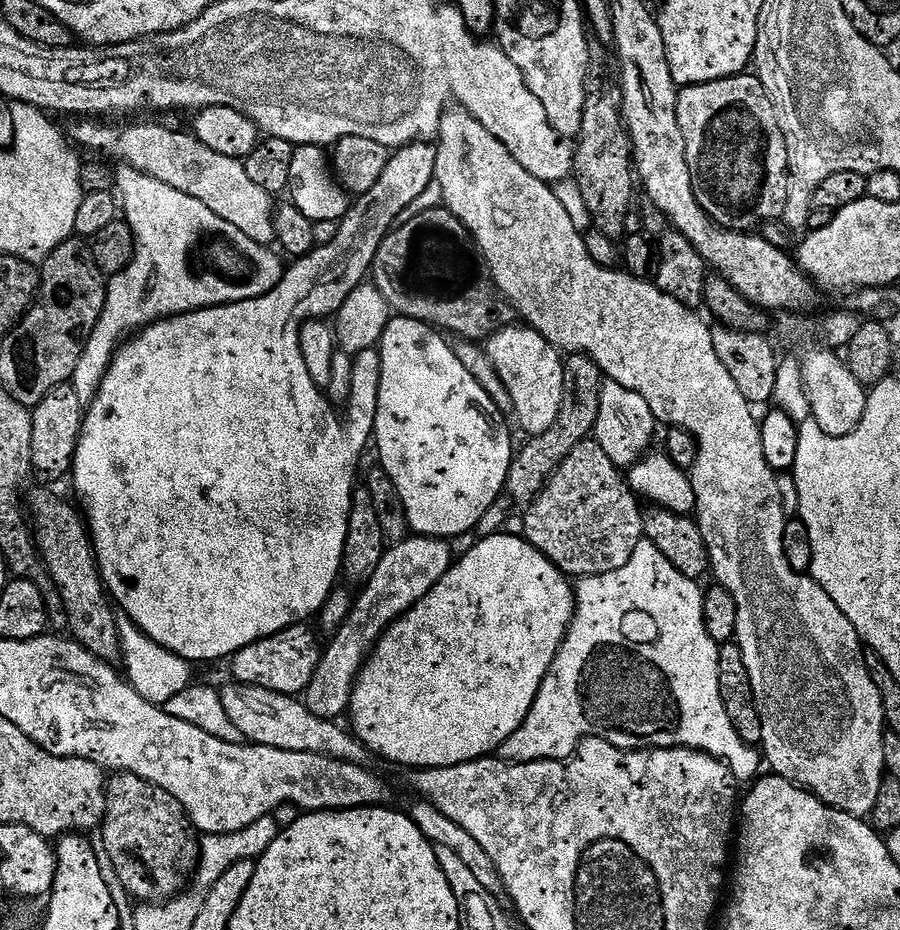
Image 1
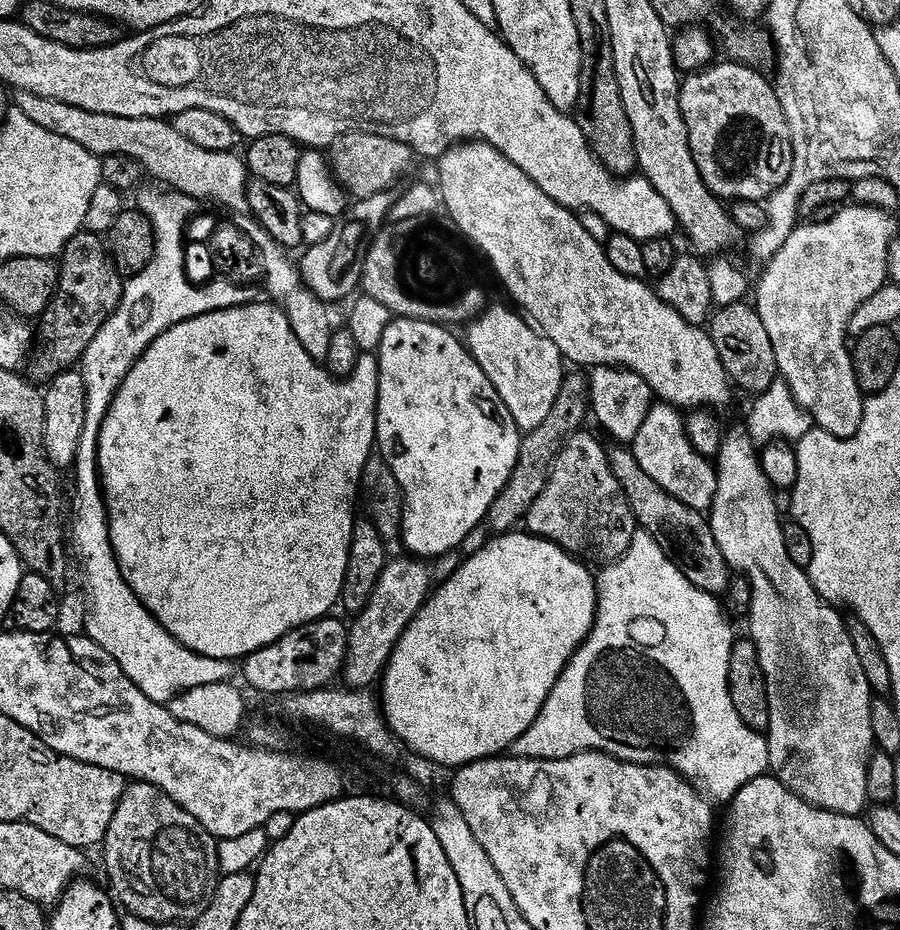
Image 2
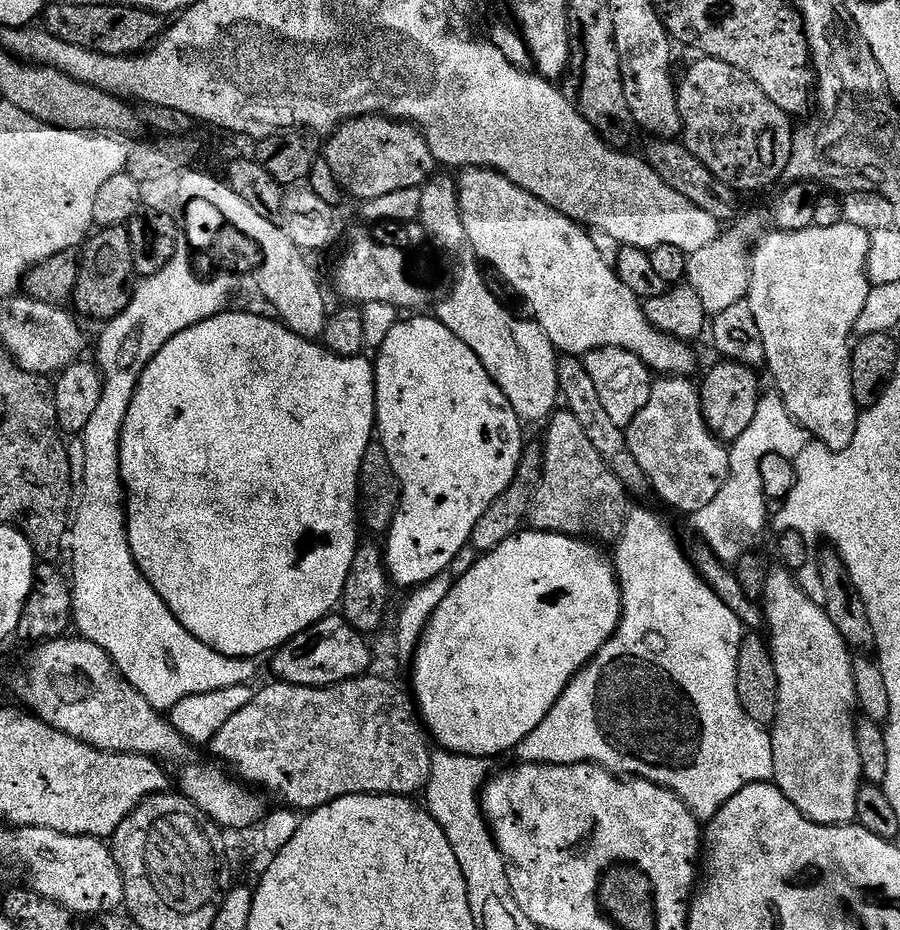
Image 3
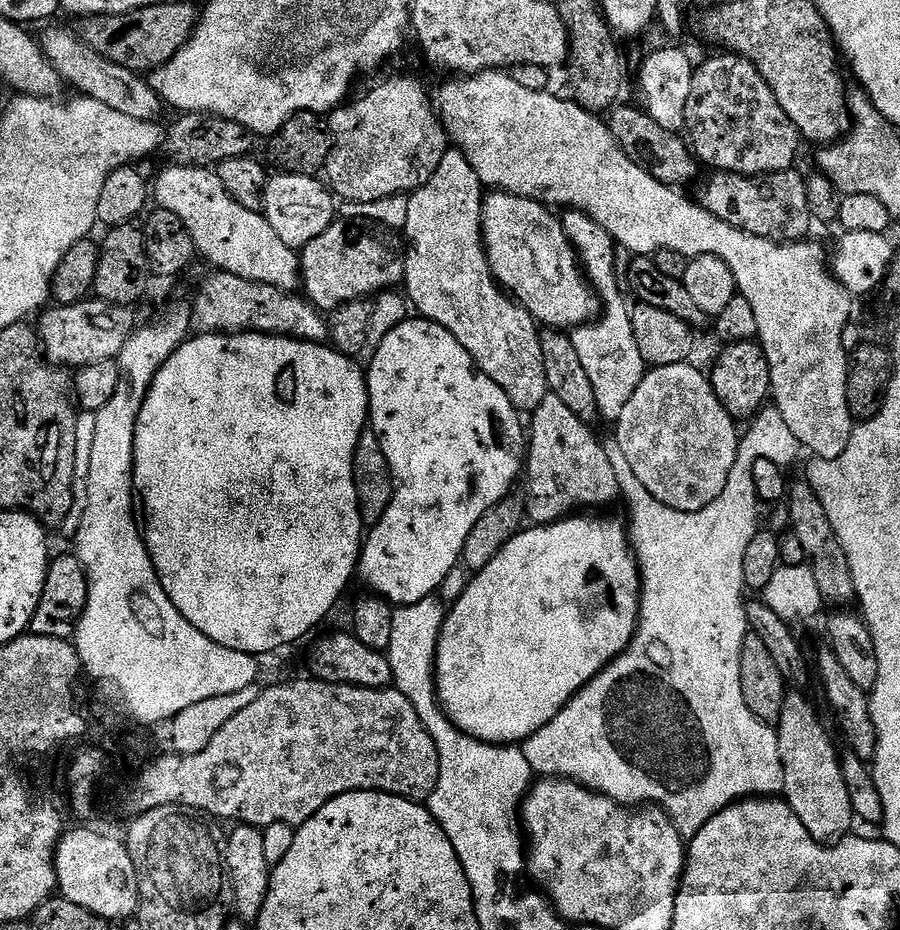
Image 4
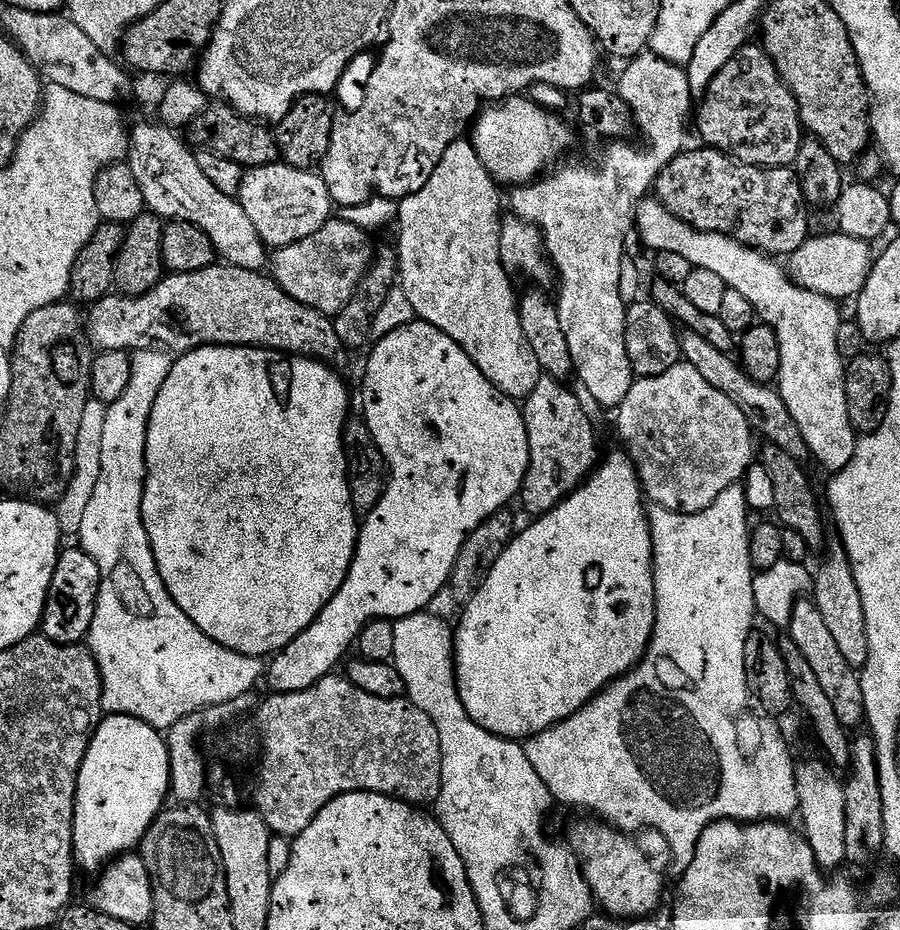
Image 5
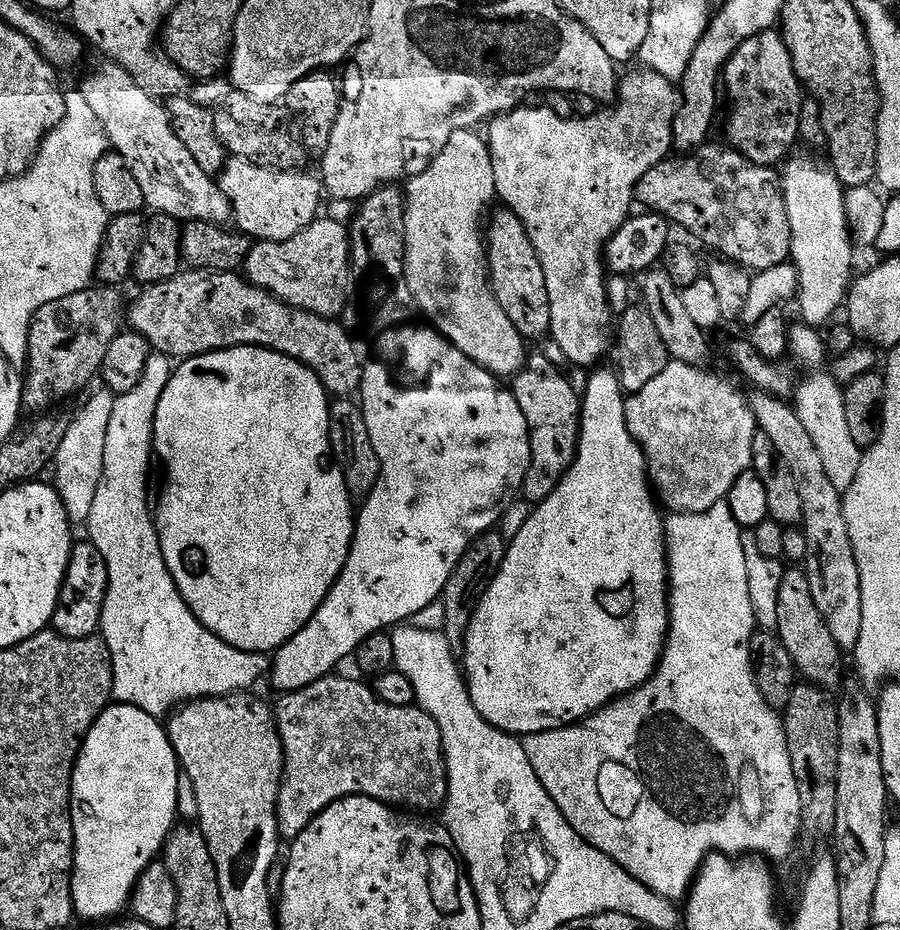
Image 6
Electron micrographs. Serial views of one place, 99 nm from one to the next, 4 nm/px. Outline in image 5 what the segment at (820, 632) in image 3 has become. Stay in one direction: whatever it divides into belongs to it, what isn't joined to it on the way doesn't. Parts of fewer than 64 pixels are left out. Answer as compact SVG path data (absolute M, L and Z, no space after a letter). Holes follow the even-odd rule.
M808 760L805 764L802 762L796 764L796 795L798 796L798 820L804 823L802 835L807 840L810 847L816 855L816 863L821 869L836 868L839 864L845 863L846 854L846 798L844 797L844 785L841 777L836 777L837 773L833 771L827 763L819 764L816 760Z

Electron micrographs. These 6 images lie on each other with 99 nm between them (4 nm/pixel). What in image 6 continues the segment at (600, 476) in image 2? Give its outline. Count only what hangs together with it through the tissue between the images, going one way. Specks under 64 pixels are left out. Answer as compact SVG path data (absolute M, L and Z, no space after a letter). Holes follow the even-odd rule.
M529 355L524 367L516 373L510 384L512 397L518 402L522 414L528 423L528 437L532 451L532 464L524 479L522 489L523 499L529 502L539 502L550 498L550 494L560 485L562 478L567 474L568 467L576 460L576 444L580 440L580 406L582 398L574 394L574 386L567 375L560 373L560 368L552 360L544 356Z

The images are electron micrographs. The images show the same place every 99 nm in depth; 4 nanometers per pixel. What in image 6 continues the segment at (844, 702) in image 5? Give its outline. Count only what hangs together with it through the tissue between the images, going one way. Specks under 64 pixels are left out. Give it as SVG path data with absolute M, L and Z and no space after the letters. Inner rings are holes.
M788 566L783 569L781 585L778 586L778 622L775 631L781 642L790 650L796 663L797 673L809 683L825 690L839 689L845 679L845 653L826 627L826 618L818 611L818 605L810 594L810 582L803 567Z

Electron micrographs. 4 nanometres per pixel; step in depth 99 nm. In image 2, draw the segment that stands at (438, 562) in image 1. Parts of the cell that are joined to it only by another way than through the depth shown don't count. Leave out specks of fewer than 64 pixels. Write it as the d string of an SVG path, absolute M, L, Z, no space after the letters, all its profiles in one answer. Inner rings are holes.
M395 557L389 561L370 596L370 602L349 625L347 658L342 669L343 683L349 689L366 690L373 687L374 680L383 675L402 634L431 595L434 584L431 567L425 561L405 557Z

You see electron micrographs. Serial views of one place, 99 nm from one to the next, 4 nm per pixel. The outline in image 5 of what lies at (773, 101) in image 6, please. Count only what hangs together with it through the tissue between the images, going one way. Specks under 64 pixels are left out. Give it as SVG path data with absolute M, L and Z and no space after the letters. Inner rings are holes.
M749 42L745 44L742 50L738 50L738 54L734 54L734 58L730 62L726 62L726 66L722 66L722 70L718 70L718 74L710 82L710 86L702 93L701 102L694 112L694 128L700 131L700 136L705 145L709 148L716 148L720 152L725 152L727 156L734 160L739 160L742 164L753 164L759 168L786 168L795 165L798 158L798 150L802 139L802 125L800 122L800 111L796 105L794 94L786 86L786 82L778 74L778 70L774 66L774 62L770 58L770 54L766 54L766 50L759 43Z

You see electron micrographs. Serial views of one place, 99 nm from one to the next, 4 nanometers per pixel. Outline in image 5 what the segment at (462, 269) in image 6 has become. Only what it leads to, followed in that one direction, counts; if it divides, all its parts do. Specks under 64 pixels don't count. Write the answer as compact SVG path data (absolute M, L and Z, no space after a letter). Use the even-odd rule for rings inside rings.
M471 139L454 141L442 154L434 174L430 174L430 182L399 201L398 284L423 323L445 332L499 392L520 402L538 386L542 369L538 358L534 358L534 350L530 350L530 342L526 342L526 334L522 334L518 292L512 289L513 277L500 260L499 191L496 180L482 166L482 158L478 158Z

